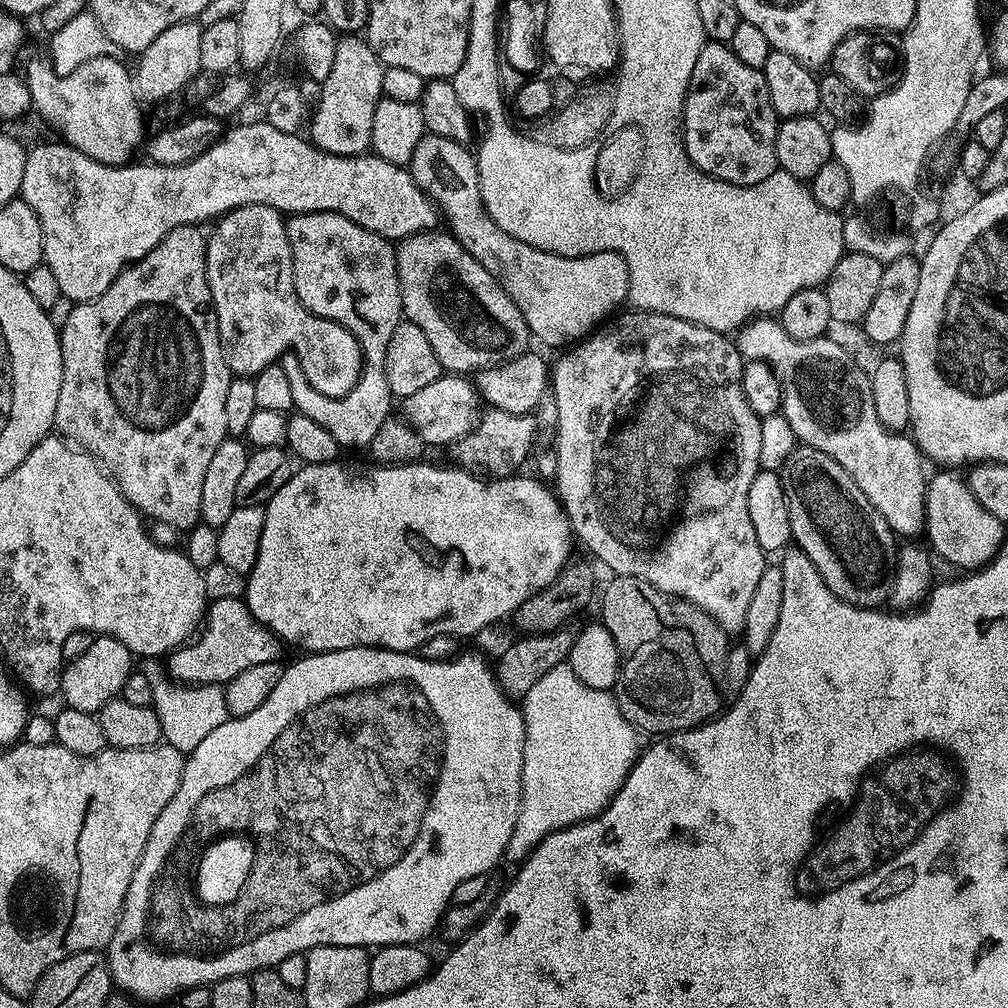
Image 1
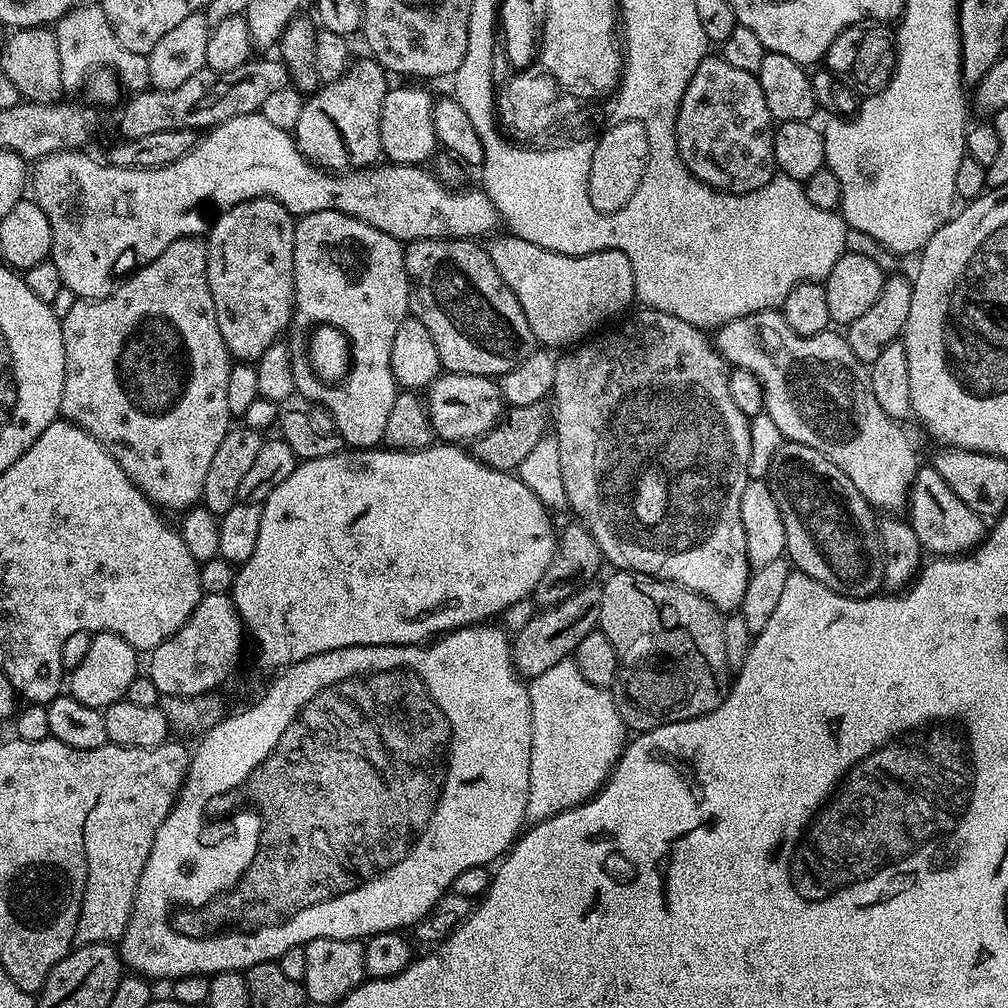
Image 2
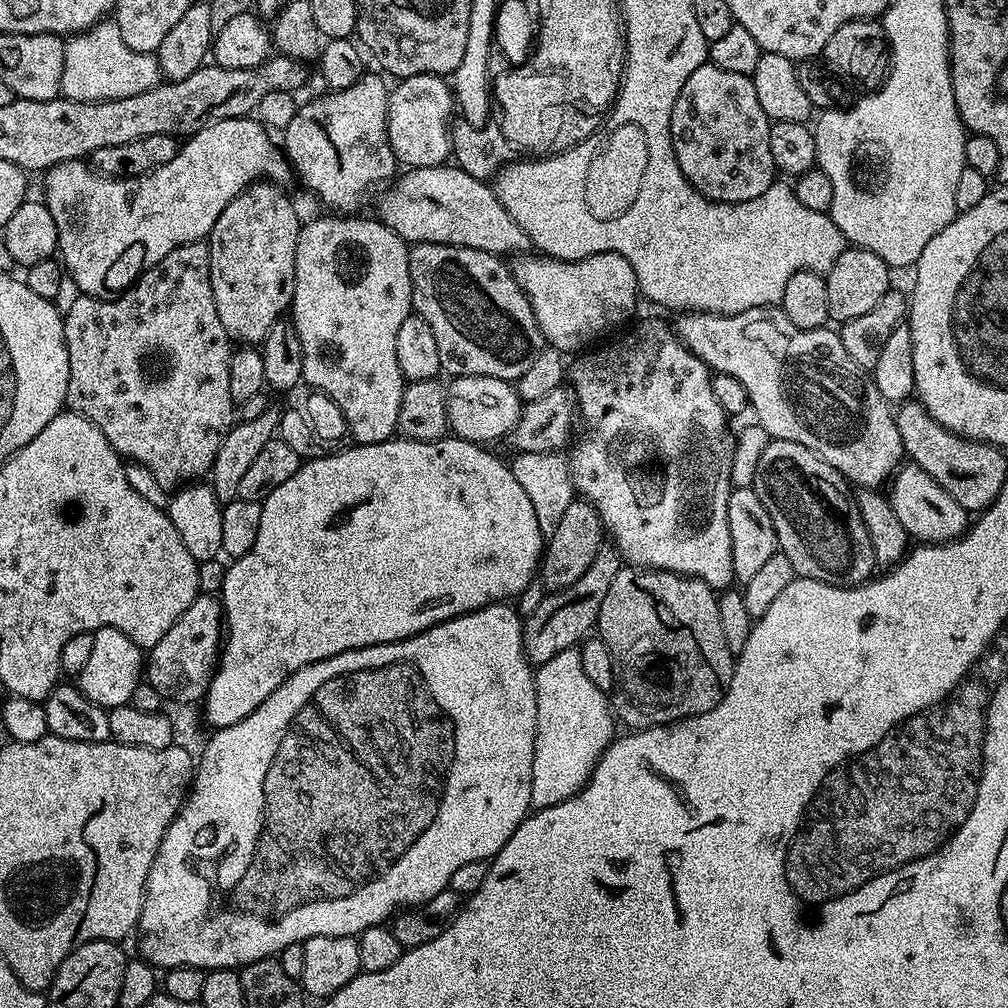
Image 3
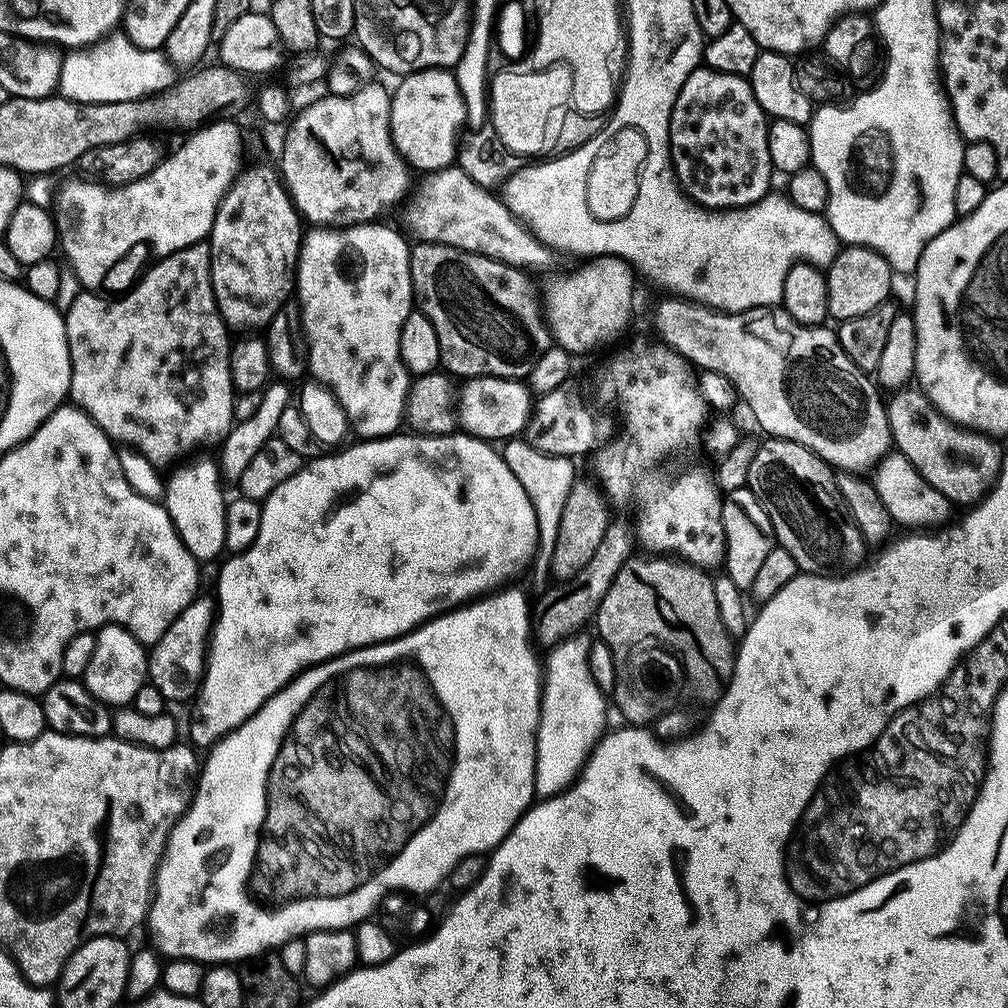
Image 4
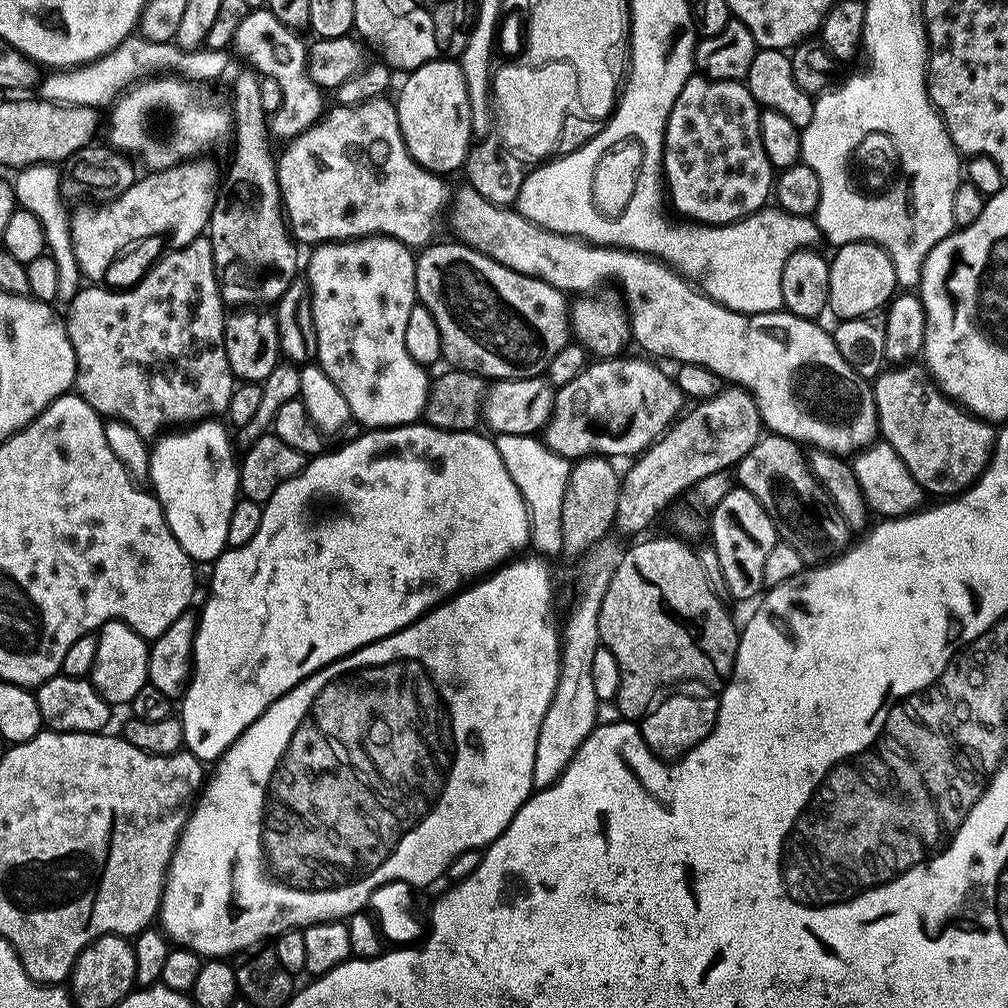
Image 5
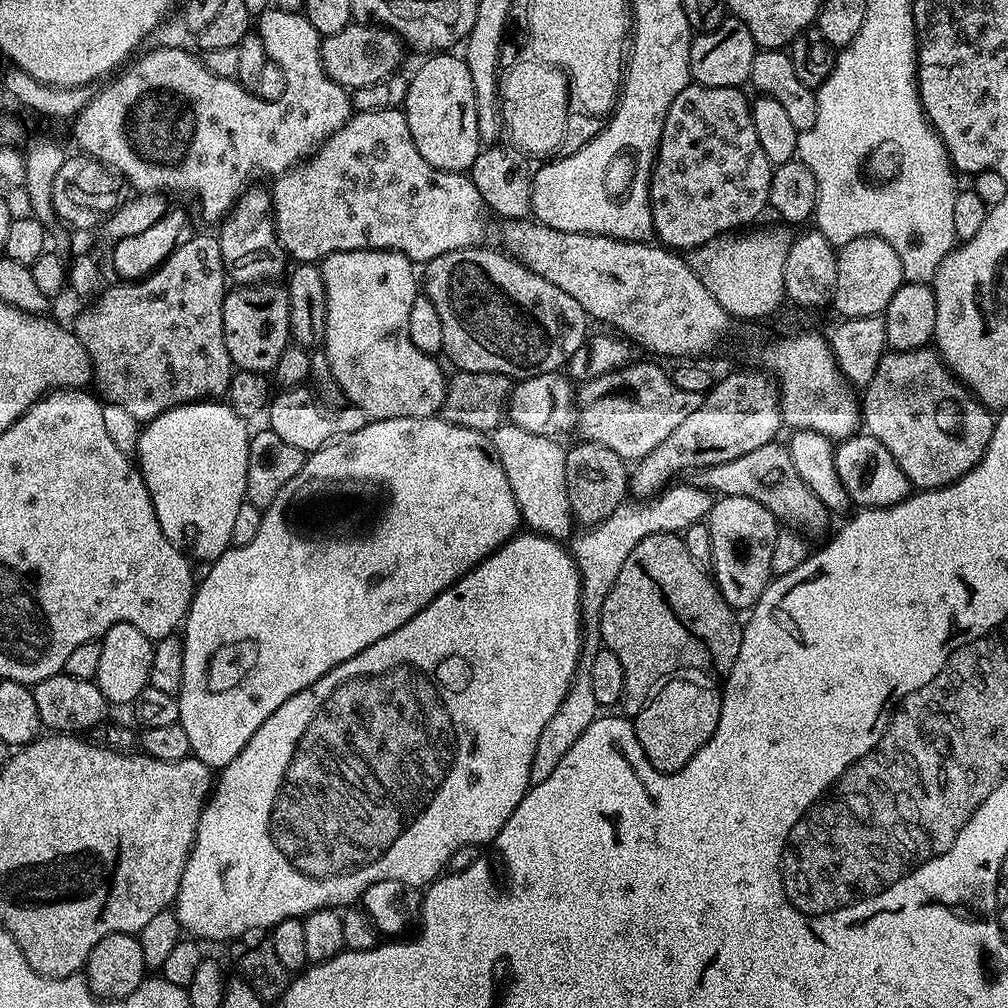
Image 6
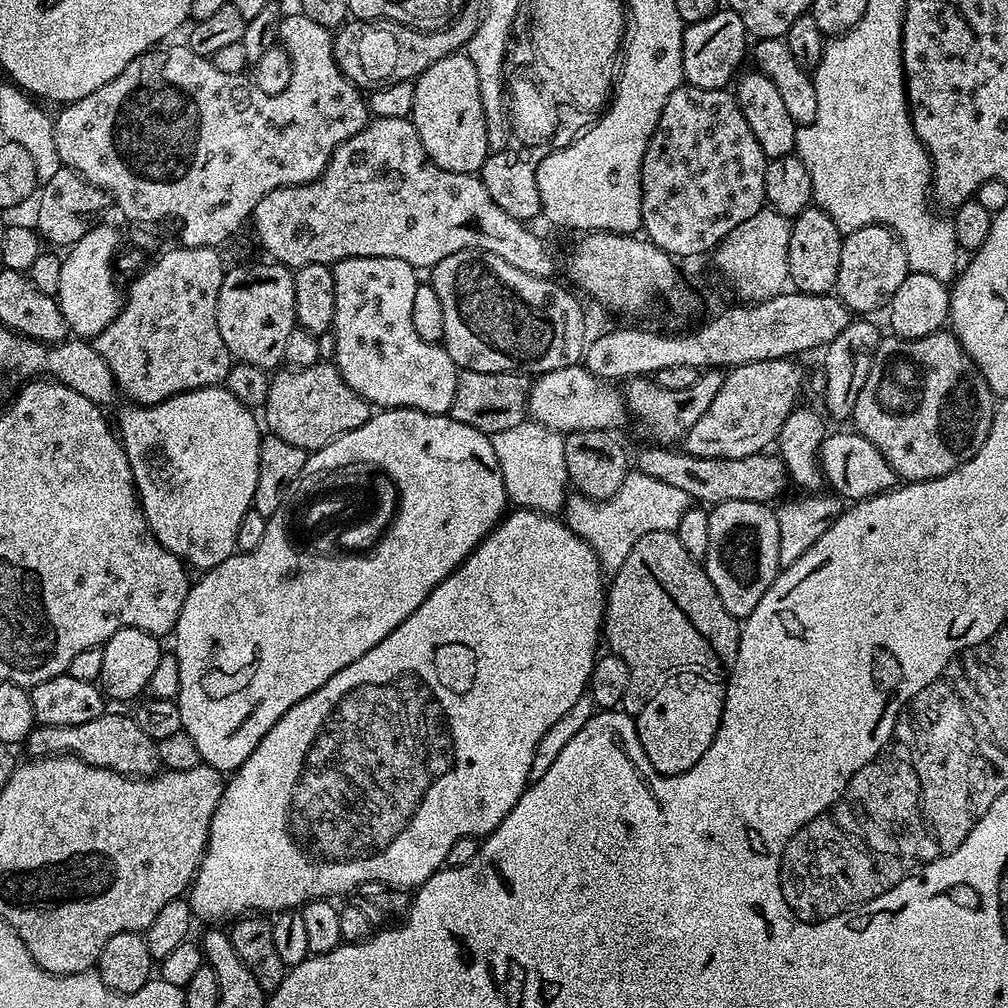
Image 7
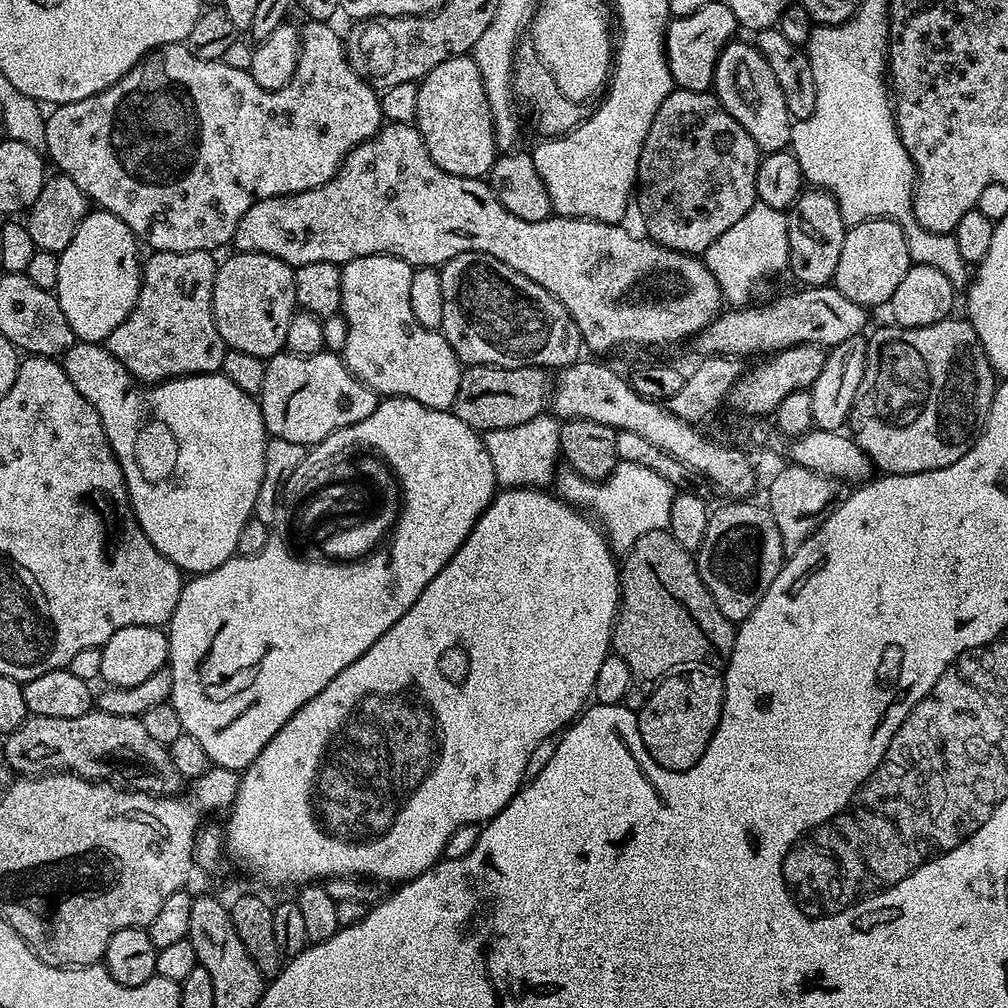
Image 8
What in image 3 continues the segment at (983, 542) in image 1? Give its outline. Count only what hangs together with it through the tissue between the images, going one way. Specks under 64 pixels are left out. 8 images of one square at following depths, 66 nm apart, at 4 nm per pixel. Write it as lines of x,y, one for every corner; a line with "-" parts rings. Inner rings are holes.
904,462
897,467
891,477
890,485
892,489
887,489
888,501
892,503
894,514
898,514
898,522
908,532
913,541
926,544
942,544
945,540
954,540
964,535
970,524
970,513
967,508
963,508
926,470
922,470
918,465
911,462

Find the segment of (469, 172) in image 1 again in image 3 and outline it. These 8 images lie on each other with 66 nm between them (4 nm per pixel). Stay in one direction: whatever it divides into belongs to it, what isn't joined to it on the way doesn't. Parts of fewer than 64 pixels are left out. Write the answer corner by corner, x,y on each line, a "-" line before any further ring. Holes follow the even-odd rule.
599,252
581,260
554,260
543,254
520,254
511,261
512,276
526,294
545,341
561,354
587,349
600,332
616,328
636,308
636,275
616,252

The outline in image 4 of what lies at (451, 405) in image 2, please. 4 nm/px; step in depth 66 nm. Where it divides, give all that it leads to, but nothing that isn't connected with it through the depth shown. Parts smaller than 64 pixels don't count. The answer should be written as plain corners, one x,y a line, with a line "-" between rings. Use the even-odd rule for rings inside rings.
478,376
462,388
461,427
469,436
489,442
507,442
527,429
534,413
534,392
523,379
508,380
504,376

